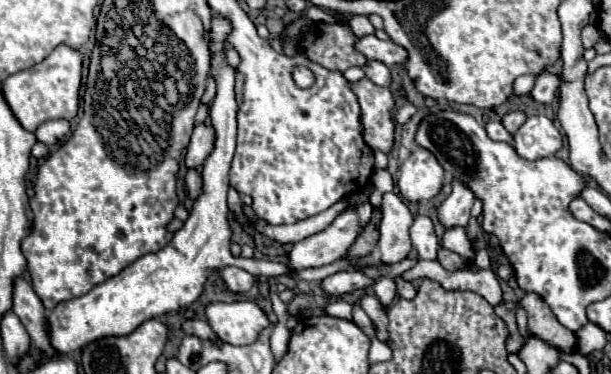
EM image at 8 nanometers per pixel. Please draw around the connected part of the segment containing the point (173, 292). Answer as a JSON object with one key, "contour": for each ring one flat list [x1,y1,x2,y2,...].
{"contour":[[211,16,209,36,209,50,211,50,211,76,217,84,217,94,209,106,209,122,215,130,215,146,213,152,207,156,201,178,203,190,197,196,189,218,185,220,183,228,177,230,171,242,151,254,141,256,131,266,127,266,121,274,107,278,99,286,91,288,87,294,79,298,71,298,61,302,49,312,49,338,53,348,59,354,71,354,81,350,85,344,105,338,105,336,127,336,131,334,141,322,151,320,155,316,177,312,193,304,207,282,207,276,213,270,223,266,237,266,253,276,287,276,287,264,283,262,267,262,267,260,249,260,237,258,229,252,231,244,231,228,229,228,229,208,227,208,227,190,229,190,229,168,235,154,235,138,237,138,237,102,235,102,235,68,227,62,225,50,229,46,227,38,231,36,231,22,223,16]]}

